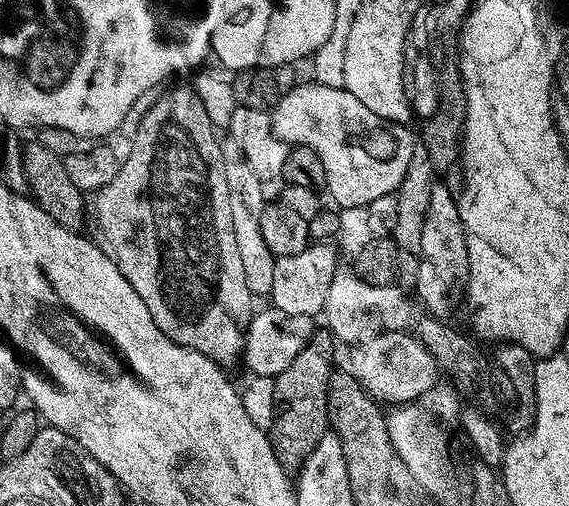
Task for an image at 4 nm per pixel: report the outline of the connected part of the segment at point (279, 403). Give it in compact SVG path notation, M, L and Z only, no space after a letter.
M315 329L300 356L296 356L296 360L292 360L292 364L274 379L274 419L268 433L280 464L288 472L300 471L308 456L312 456L316 444L320 444L328 432L330 417L326 393L330 387L330 375L336 369L334 346L336 339L329 329Z

